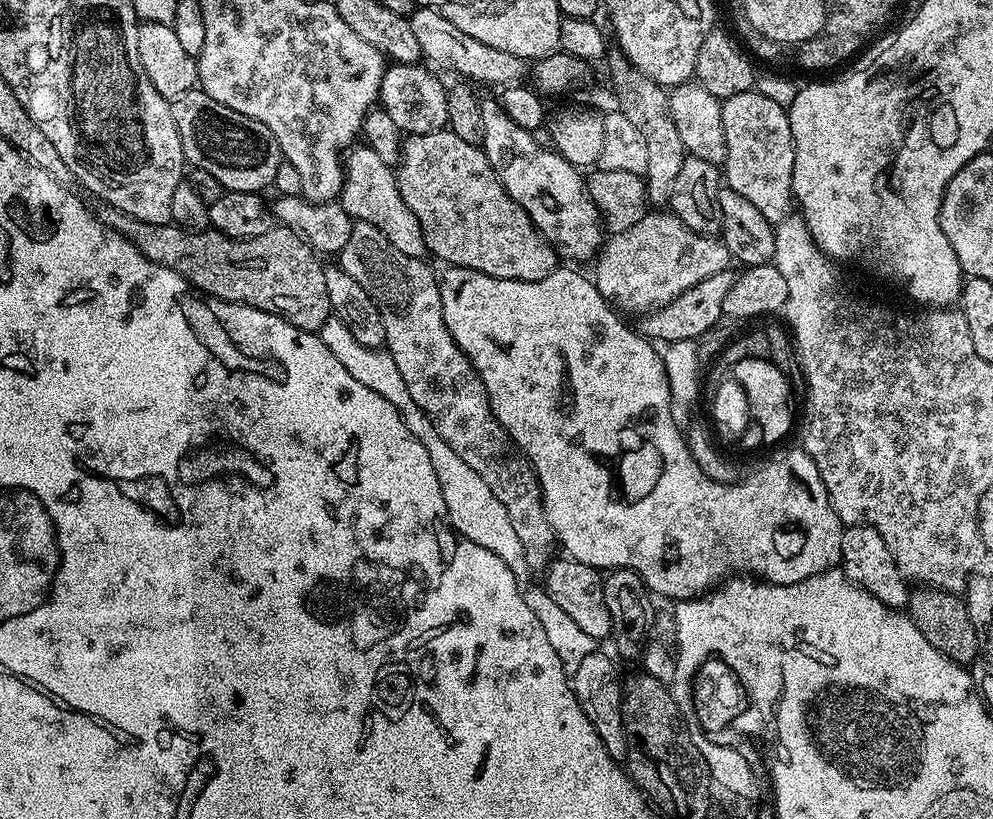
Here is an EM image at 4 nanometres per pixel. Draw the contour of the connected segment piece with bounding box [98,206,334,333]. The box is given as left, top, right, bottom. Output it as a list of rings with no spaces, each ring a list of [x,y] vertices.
[[[104,206],[101,209],[98,215],[107,228],[112,228],[138,246],[150,262],[184,276],[203,295],[272,312],[307,332],[319,333],[322,325],[334,315],[330,294],[326,294],[325,265],[320,264],[321,257],[290,228],[273,226],[266,230],[266,234],[258,234],[258,238],[235,240],[221,232],[188,232],[171,222],[151,224],[127,216],[117,208]]]

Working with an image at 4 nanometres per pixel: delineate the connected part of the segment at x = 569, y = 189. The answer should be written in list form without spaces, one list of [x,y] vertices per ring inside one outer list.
[[[481,99],[480,106],[484,139],[482,147],[508,197],[526,210],[536,229],[556,249],[557,257],[564,259],[565,256],[568,262],[591,261],[599,253],[606,232],[600,213],[588,197],[585,177],[580,177],[581,169],[560,156],[559,152],[538,146],[532,133],[510,122],[499,99]]]

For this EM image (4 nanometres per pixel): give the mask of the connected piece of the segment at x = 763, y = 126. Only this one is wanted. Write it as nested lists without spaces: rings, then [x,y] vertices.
[[[753,90],[726,98],[720,109],[726,146],[723,183],[730,190],[742,194],[742,198],[747,198],[773,226],[781,224],[794,208],[792,175],[796,155],[786,108]]]

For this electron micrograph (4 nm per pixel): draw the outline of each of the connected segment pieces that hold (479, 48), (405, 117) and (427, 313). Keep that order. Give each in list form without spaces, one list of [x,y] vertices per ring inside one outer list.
[[[417,7],[411,13],[410,19],[414,38],[418,38],[421,57],[425,61],[428,59],[429,65],[437,64],[432,65],[437,69],[445,68],[448,72],[457,72],[460,75],[457,77],[477,85],[493,84],[496,90],[521,83],[527,72],[529,75],[529,61],[514,54],[506,54],[506,50],[498,50],[495,46],[486,46],[486,42],[478,42],[478,38],[470,38],[470,34],[462,34],[462,30],[454,26],[454,22],[446,22],[446,18],[442,18],[442,14],[438,14],[433,8]]]
[[[392,62],[385,67],[382,74],[379,107],[384,108],[386,114],[390,114],[390,122],[394,122],[394,126],[408,136],[430,134],[448,128],[448,111],[446,110],[448,90],[445,81],[440,81],[435,76],[437,75],[435,71],[420,67],[417,63]]]
[[[356,220],[350,230],[350,239],[346,246],[338,253],[338,267],[346,270],[366,294],[378,306],[382,314],[382,326],[386,326],[386,338],[384,343],[386,350],[394,358],[398,366],[398,374],[402,374],[402,382],[406,382],[406,390],[410,390],[410,398],[418,402],[418,406],[434,422],[434,430],[442,434],[442,442],[470,466],[490,486],[490,491],[502,506],[506,506],[506,514],[510,514],[510,522],[518,534],[518,542],[522,542],[522,550],[526,554],[526,562],[529,569],[547,569],[554,559],[552,547],[557,547],[558,541],[550,522],[546,518],[544,509],[544,495],[540,489],[540,483],[535,470],[528,457],[513,444],[508,432],[498,422],[498,418],[492,412],[492,407],[486,394],[486,386],[482,386],[482,378],[474,370],[474,366],[466,358],[466,354],[454,342],[450,330],[446,326],[446,318],[442,314],[442,298],[437,273],[432,273],[432,268],[421,258],[410,258],[410,254],[402,254],[390,243],[390,238],[382,234],[374,226],[370,226],[364,220]]]

